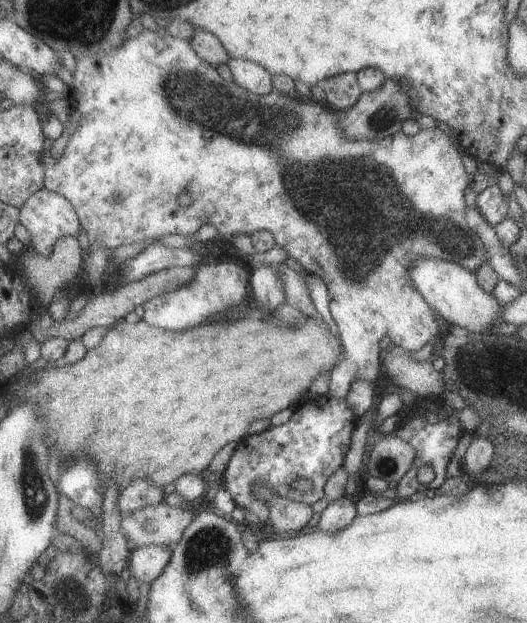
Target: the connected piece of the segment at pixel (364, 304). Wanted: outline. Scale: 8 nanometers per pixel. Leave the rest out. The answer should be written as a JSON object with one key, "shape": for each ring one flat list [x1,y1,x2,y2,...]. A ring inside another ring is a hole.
{"shape":[[144,28,136,37,119,42,112,52,92,56,78,55,74,59,76,67,67,98,70,109,78,110,81,118,58,160,54,160,48,152,53,141,45,138,41,156,45,168,43,188,68,200,74,207,80,226,86,232,90,244,101,244,108,252,120,244,142,244,145,247,160,238,194,236,204,224,212,225,225,240,237,234,250,235,257,230,271,232,275,245,282,248,292,260,299,262,306,273,319,276,330,296,329,312,339,330,344,360,330,370,329,389,326,394,328,397,345,398,350,383,355,378,374,382,380,372,379,360,382,351,378,343,383,336,388,336,391,346,399,346,409,353,422,348,436,336,437,322,432,314,434,310,428,306,409,279,409,269,413,263,424,257,432,257,455,262,473,272,480,263,487,262,483,244,465,221,467,206,464,204,464,188,468,178,460,160,462,153,457,147,454,148,450,137,438,127,420,129,412,136,398,131,378,140,349,139,338,126,338,111,328,107,324,102,315,100,312,102,312,99,302,97,299,99,297,95,285,95,274,88,265,95,252,94,234,82,224,81,213,66,204,62,192,50,187,40,170,35,160,38,156,32],[182,191,188,191,192,197,192,202,187,207,180,206,177,201,177,196]]}

